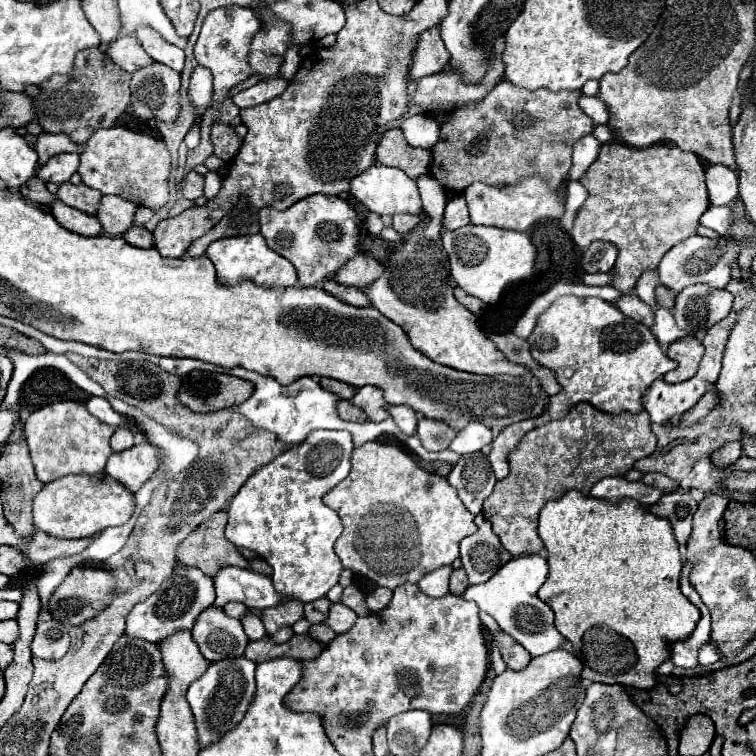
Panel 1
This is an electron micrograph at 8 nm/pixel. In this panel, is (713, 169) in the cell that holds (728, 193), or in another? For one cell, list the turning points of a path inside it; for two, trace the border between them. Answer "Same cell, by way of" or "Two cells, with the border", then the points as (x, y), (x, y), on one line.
Same cell, by way of (723, 182)

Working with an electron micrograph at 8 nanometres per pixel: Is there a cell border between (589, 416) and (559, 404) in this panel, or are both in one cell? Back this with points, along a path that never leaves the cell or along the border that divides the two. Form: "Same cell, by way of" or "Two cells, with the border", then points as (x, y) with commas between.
Two cells, with the border (542, 426), (546, 422), (563, 418), (573, 405), (580, 402), (589, 402), (598, 410), (617, 414)

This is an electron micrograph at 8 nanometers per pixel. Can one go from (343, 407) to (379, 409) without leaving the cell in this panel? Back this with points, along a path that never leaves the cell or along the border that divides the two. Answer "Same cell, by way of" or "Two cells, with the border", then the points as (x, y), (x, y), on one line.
Two cells, with the border (350, 401), (354, 406), (361, 408), (365, 412), (365, 417), (367, 417), (367, 421)

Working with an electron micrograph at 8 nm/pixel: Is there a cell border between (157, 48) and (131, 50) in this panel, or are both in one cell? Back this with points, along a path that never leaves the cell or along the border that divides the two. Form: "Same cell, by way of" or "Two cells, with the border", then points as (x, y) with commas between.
Two cells, with the border (135, 35), (142, 48), (149, 54), (149, 57), (155, 60), (155, 63)

